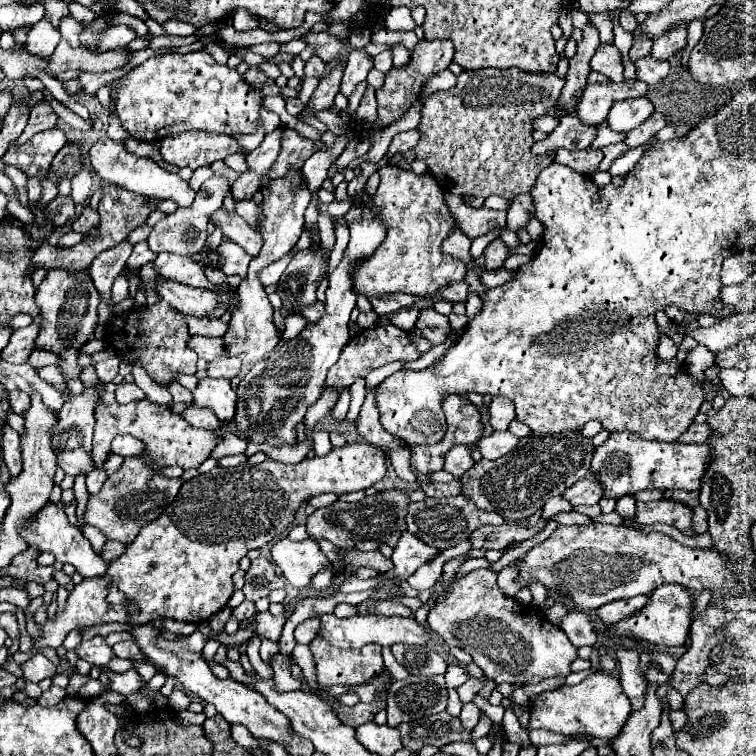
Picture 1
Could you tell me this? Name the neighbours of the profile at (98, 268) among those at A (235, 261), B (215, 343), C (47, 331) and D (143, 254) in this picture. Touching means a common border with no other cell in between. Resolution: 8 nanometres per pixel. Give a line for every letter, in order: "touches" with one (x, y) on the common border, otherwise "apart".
A: apart
B: apart
C: touches (93, 285)
D: touches (129, 256)

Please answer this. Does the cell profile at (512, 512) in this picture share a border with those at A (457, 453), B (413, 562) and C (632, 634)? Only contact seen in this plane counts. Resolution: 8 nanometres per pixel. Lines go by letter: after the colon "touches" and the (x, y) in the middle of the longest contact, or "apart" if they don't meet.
A: touches (466, 470)
B: apart
C: apart

